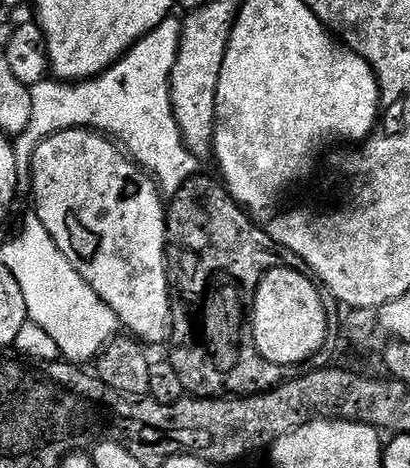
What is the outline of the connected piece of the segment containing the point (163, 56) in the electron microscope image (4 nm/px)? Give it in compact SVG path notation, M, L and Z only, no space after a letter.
M180 19L164 20L155 30L138 40L106 72L92 80L62 82L47 78L30 88L31 122L27 122L27 130L16 137L18 153L32 154L41 141L66 128L96 130L119 142L134 162L156 180L162 193L178 192L199 172L198 157L185 145L171 98L171 77L181 46L181 25Z

